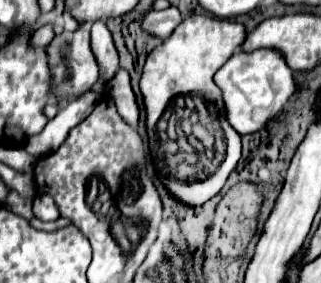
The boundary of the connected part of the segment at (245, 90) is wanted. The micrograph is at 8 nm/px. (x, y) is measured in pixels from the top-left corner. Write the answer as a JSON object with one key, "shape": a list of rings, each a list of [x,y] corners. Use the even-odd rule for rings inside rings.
{"shape":[[[272,49],[234,53],[218,69],[218,73],[214,75],[214,81],[222,89],[226,119],[240,135],[256,133],[264,129],[288,105],[292,95],[298,91],[294,71],[288,67],[288,63],[284,63],[284,55]]]}

